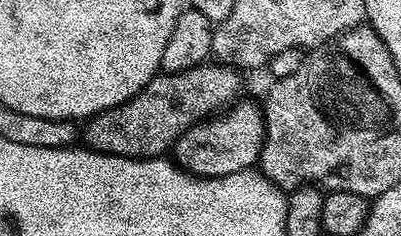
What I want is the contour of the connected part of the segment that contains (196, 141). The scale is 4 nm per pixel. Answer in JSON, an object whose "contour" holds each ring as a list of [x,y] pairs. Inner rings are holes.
{"contour":[[[247,99],[219,112],[207,121],[199,121],[190,131],[183,133],[172,146],[170,153],[181,169],[197,177],[234,175],[243,169],[253,168],[260,160],[264,146],[264,111]]]}

